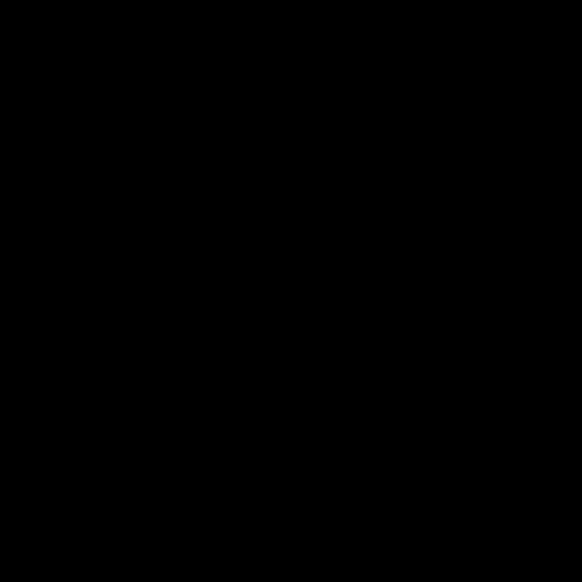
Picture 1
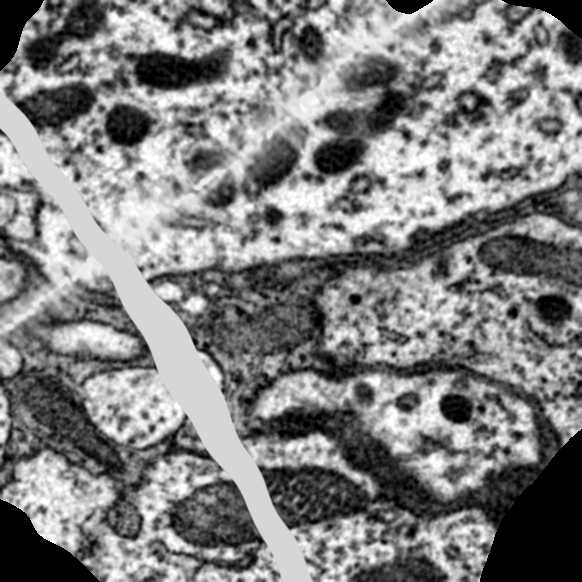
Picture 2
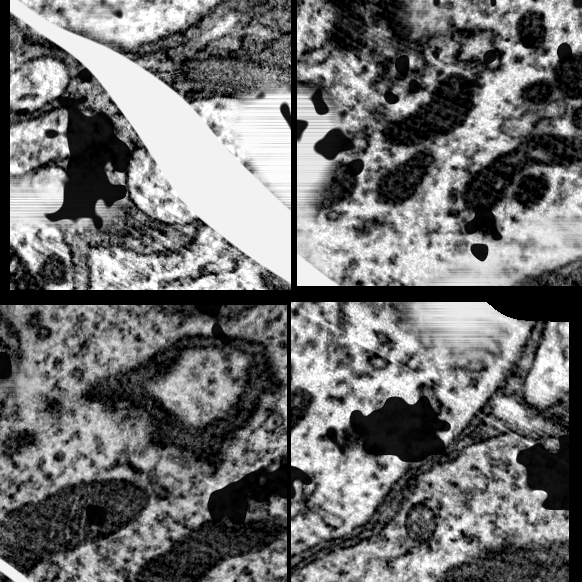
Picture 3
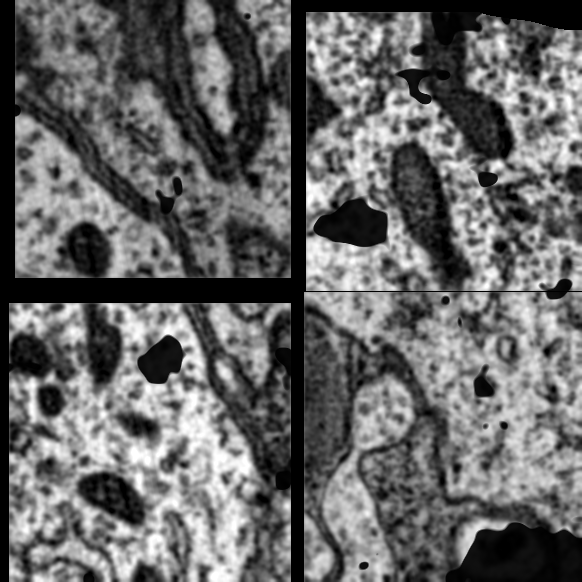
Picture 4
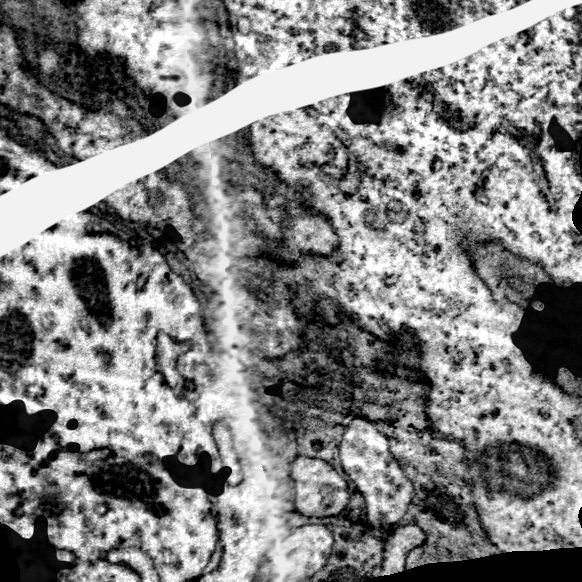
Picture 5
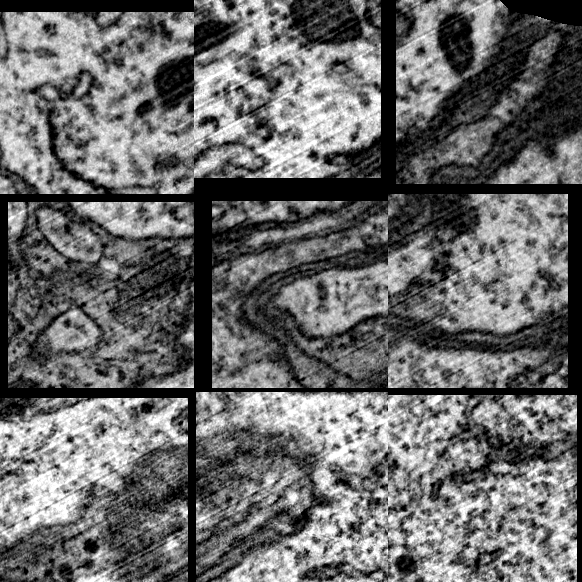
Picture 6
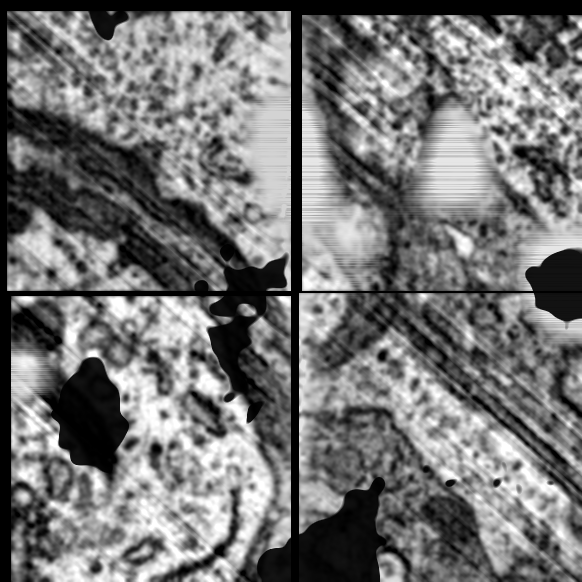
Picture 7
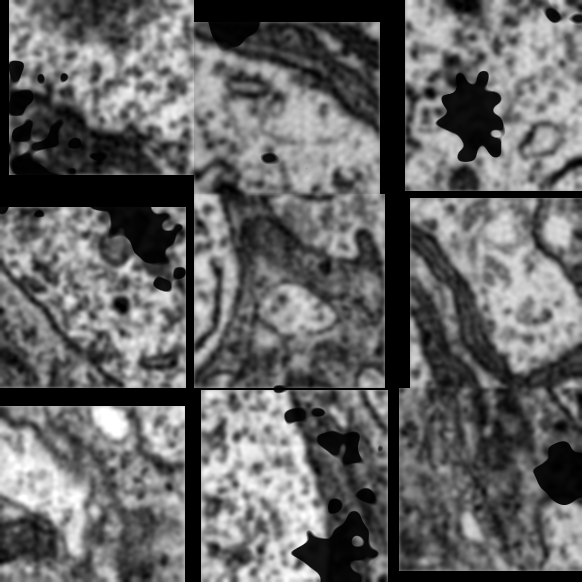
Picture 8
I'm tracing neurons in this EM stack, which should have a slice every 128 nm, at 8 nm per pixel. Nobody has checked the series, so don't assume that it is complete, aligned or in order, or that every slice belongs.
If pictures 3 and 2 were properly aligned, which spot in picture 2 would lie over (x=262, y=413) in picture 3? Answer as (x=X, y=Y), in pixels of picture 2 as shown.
(x=506, y=471)

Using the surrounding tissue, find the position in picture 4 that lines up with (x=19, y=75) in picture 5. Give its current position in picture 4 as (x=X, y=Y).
(x=62, y=84)

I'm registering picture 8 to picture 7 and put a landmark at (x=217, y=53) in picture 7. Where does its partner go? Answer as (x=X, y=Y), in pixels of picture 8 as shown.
(x=216, y=425)

